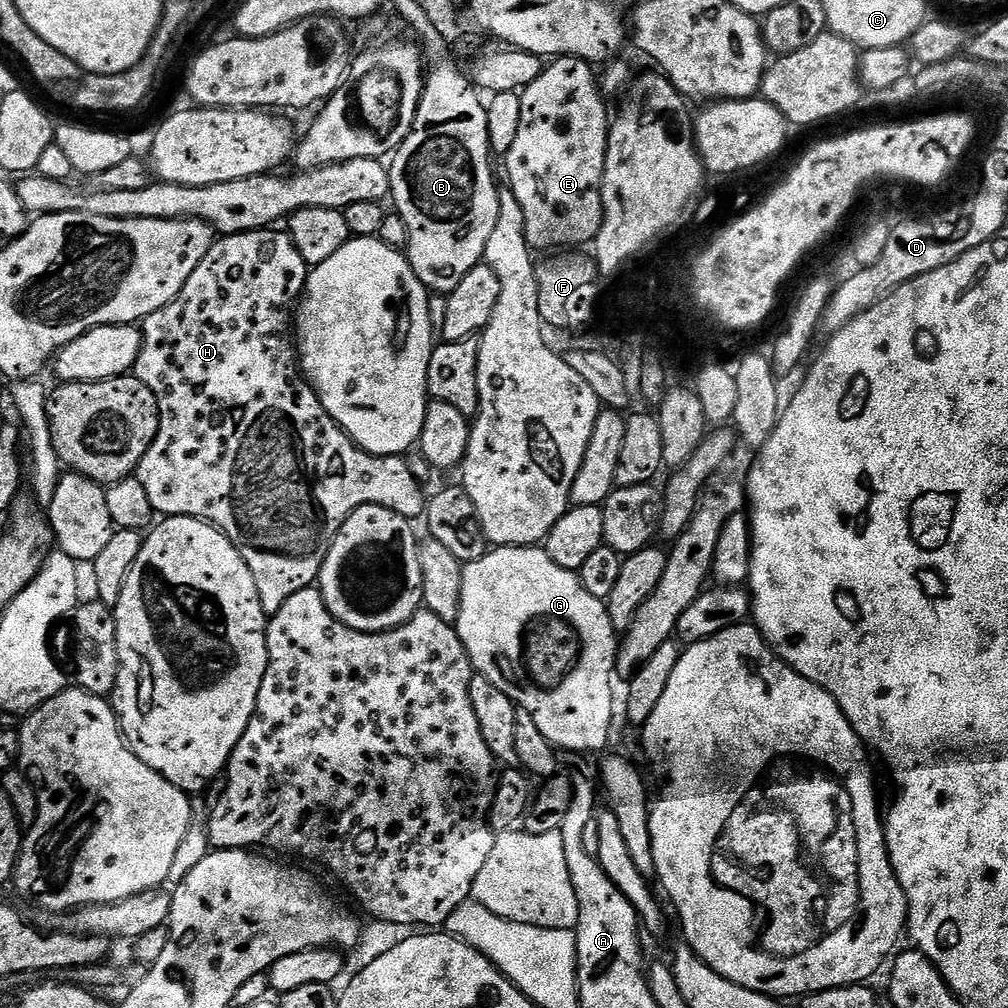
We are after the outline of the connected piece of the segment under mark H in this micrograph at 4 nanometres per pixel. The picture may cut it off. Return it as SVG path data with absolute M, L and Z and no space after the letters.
M261 230L258 232L234 232L224 234L213 243L198 270L190 274L186 286L162 310L150 314L142 321L144 341L136 359L135 376L154 394L160 411L158 434L149 446L148 452L135 470L135 477L146 489L150 497L153 513L161 517L193 516L195 520L204 520L220 529L231 544L242 554L250 574L254 574L254 586L258 586L258 598L262 602L265 617L271 618L298 590L313 587L319 581L320 571L326 562L326 554L346 518L354 510L367 504L377 504L394 510L400 516L409 518L423 517L426 512L425 485L412 473L408 460L404 456L375 456L362 450L330 418L316 396L316 389L306 379L298 367L298 352L294 347L294 305L308 283L310 265L304 261L302 254L294 246L291 236L284 230Z

